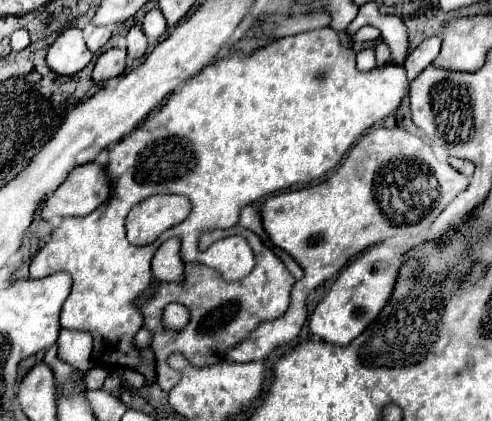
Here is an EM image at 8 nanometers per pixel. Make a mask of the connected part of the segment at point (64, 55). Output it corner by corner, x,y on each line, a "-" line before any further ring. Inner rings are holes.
68,28
48,50
48,66
60,76
72,76
86,68
92,60
92,52
84,42
84,34
78,28

